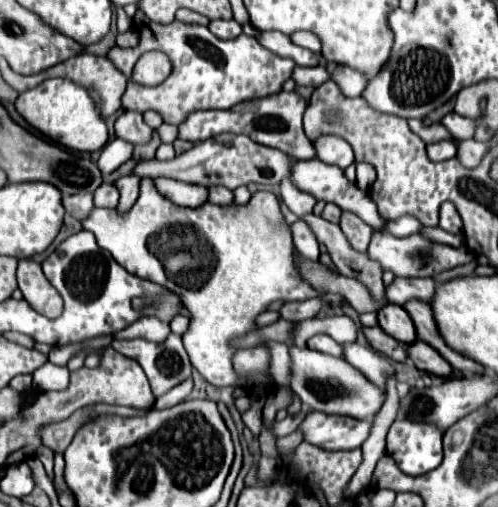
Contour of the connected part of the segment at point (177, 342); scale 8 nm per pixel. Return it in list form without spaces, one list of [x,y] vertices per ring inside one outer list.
[[[169,334],[169,338],[163,342],[163,344],[153,344],[153,342],[147,342],[147,340],[113,340],[111,342],[112,348],[117,350],[119,354],[127,356],[127,358],[133,358],[139,362],[139,366],[143,368],[143,372],[147,374],[149,378],[149,384],[151,384],[151,392],[155,398],[163,396],[165,392],[169,392],[173,386],[181,384],[183,380],[187,380],[191,376],[191,362],[189,362],[189,356],[183,348],[183,342],[181,342],[181,336],[177,334]]]

